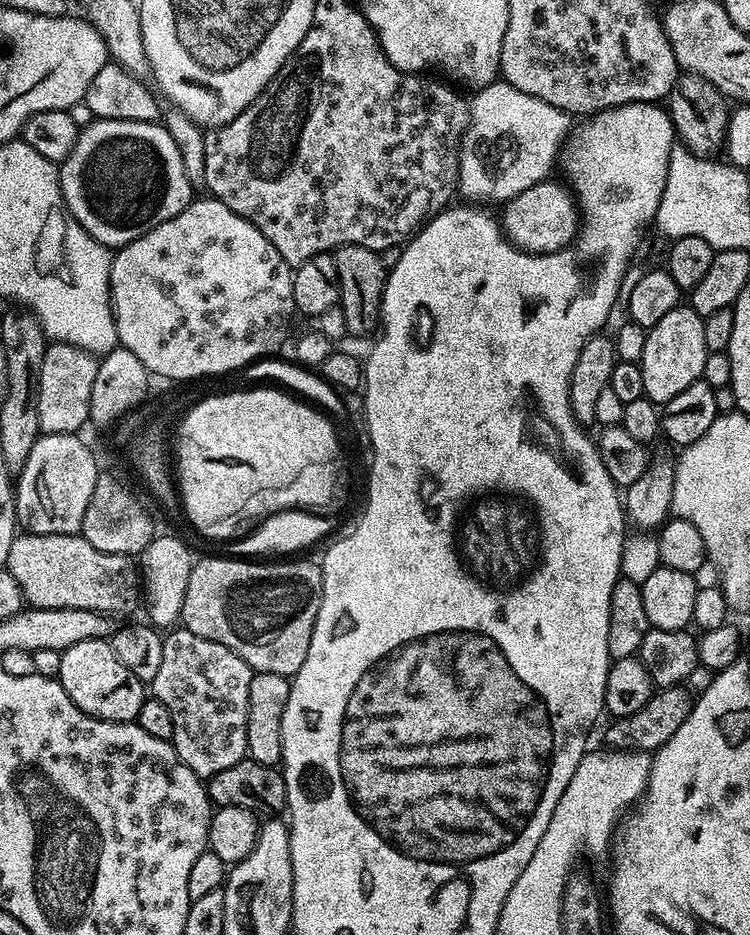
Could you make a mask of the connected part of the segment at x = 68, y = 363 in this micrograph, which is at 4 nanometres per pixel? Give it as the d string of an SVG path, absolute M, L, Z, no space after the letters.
M52 344L45 347L44 361L36 378L36 413L40 423L41 433L44 434L76 434L81 430L83 424L89 423L90 414L90 390L94 386L97 359L89 352L81 348L74 348L68 345Z

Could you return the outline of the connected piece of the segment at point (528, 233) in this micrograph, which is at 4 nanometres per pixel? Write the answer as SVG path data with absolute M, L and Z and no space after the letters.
M541 182L530 186L530 190L522 190L522 194L518 194L503 205L507 243L521 252L529 254L556 252L571 243L574 234L572 204L562 189L548 183Z

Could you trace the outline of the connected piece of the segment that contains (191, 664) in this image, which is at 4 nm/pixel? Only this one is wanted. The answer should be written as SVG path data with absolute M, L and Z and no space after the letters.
M183 626L177 632L167 633L162 646L162 663L158 674L150 682L150 692L168 711L168 720L172 723L170 743L178 754L178 758L194 774L201 778L209 778L222 770L227 770L248 756L246 742L246 722L250 706L250 682L254 673L252 667L234 650L222 646L218 642L210 642L210 638L198 638L198 634L190 634Z

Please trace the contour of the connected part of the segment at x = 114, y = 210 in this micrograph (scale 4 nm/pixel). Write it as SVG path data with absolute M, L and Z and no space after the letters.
M99 118L91 121L93 124L88 124L79 129L79 135L74 142L72 149L62 163L60 169L60 195L64 198L64 206L67 208L70 215L79 222L82 227L92 235L100 244L105 244L109 250L119 250L125 244L134 242L142 234L146 234L150 230L154 230L162 222L166 222L170 218L174 218L178 214L182 214L182 210L188 204L191 204L194 199L192 193L192 184L188 181L188 172L184 169L184 156L180 153L180 148L176 145L176 140L163 128L163 123L153 122L134 122L133 120L101 120Z

